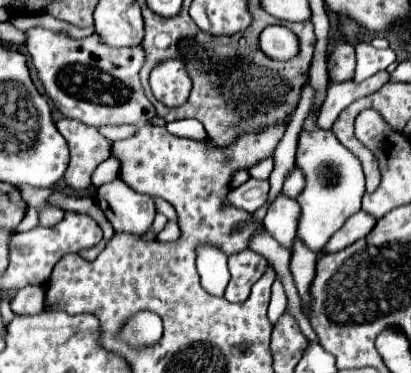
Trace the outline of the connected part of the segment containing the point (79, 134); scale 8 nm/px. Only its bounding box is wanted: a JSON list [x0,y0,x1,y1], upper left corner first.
[59,119,111,191]

